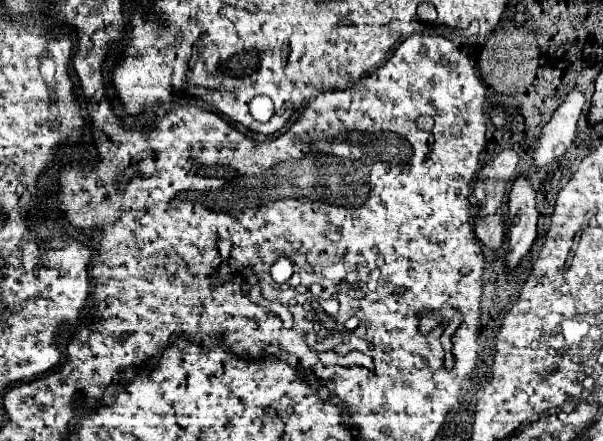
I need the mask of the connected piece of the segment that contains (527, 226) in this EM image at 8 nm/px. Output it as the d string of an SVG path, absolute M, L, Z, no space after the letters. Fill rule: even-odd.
M518 176L510 200L508 200L508 242L510 252L506 256L508 268L514 268L520 264L524 254L530 250L534 238L536 238L536 190L532 188L532 182L526 176Z

